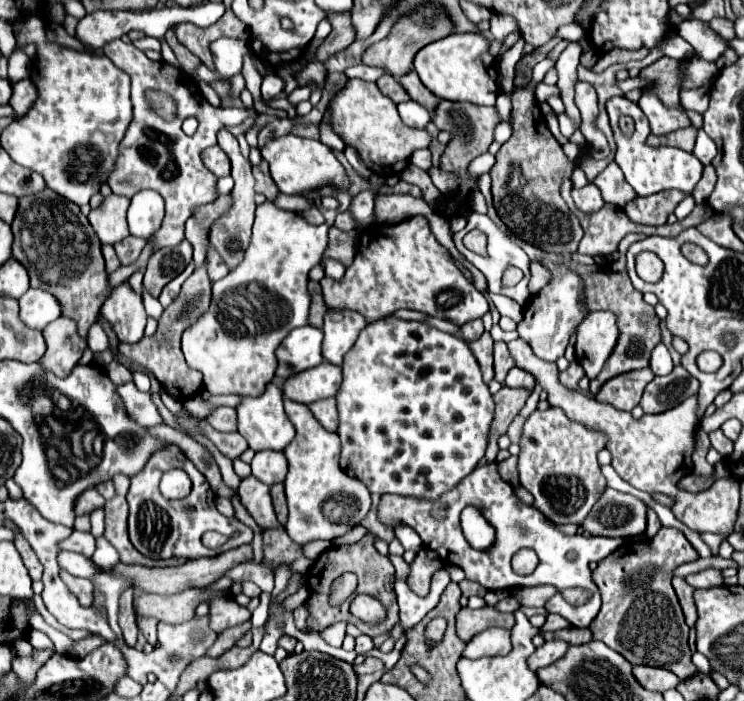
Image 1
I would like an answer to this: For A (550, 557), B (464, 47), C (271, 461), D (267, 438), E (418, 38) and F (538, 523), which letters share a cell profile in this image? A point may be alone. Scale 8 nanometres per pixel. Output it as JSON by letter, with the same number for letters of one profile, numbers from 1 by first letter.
{"A":1,"B":2,"C":3,"D":4,"E":5,"F":1}

